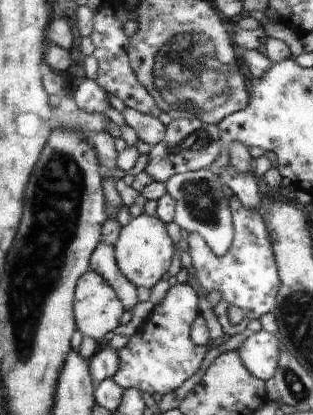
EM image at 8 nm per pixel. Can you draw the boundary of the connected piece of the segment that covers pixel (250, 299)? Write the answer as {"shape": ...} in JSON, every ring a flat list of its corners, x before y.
{"shape":[[232,195,227,199,229,211,232,213,234,238,229,251,223,257,217,257,212,248,197,233,188,235,189,255,192,267,195,267,197,279,205,291,217,291,221,301,213,306,213,311,221,323,225,335,237,335,237,325,229,320,229,307,239,307,247,319,259,319,262,315,276,311,277,296,281,285,279,266,276,262,275,251,272,248,262,215,253,210,245,209,238,197]]}

